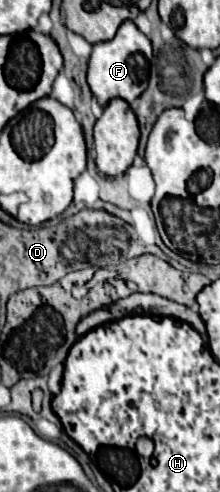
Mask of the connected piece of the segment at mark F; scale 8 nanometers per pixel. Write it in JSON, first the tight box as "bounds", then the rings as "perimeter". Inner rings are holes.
{"bounds":[88,22,154,106],"perimeter":[[[124,22],[116,36],[108,42],[94,44],[88,60],[88,86],[100,106],[106,106],[114,98],[122,98],[132,104],[148,88],[148,70],[154,58],[150,40],[136,28],[134,22]]]}

